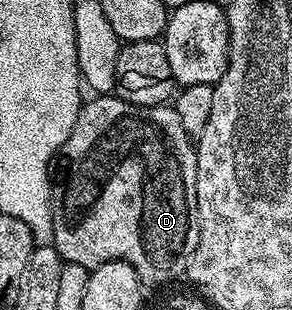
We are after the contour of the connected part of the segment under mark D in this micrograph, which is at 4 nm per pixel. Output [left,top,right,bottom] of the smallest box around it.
[52,94,200,280]

